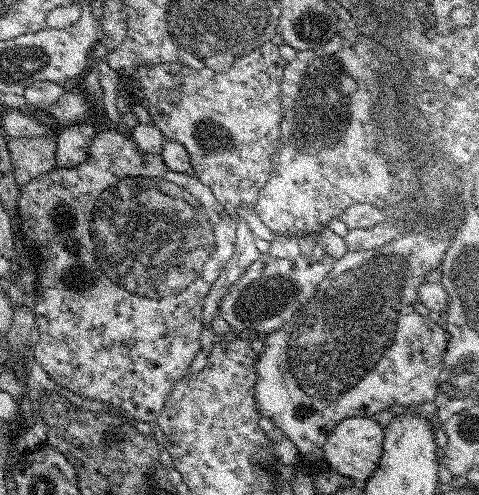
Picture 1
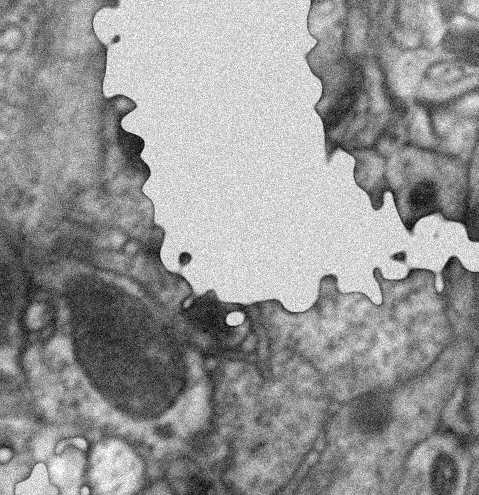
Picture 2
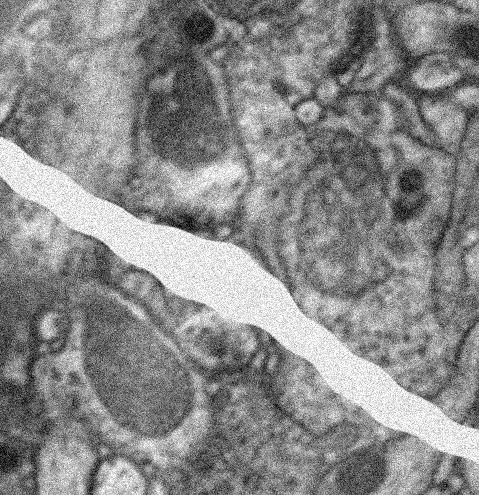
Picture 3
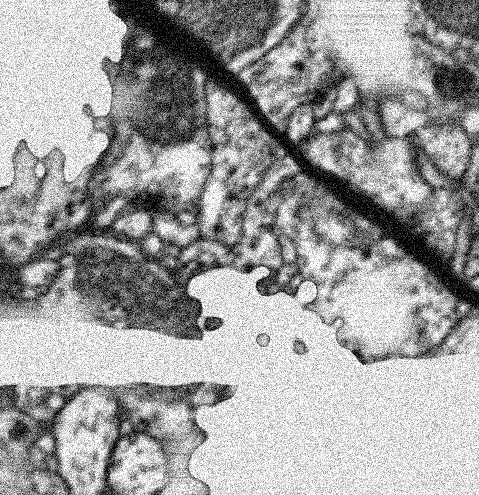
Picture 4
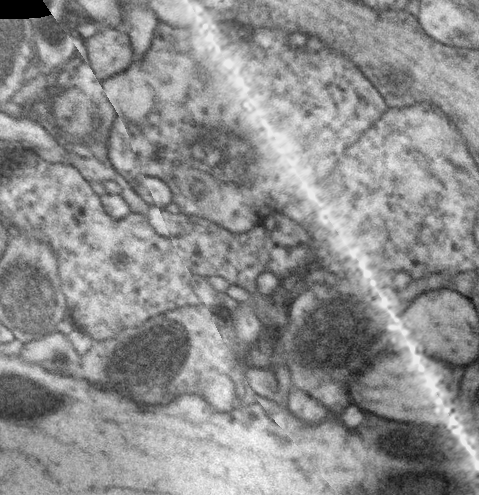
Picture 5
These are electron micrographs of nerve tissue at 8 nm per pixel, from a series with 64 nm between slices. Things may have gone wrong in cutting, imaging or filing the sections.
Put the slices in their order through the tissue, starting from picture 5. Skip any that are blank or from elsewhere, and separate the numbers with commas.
5, 4, 3, 2, 1

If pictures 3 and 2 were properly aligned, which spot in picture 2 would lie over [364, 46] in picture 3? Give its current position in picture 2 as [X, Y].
[358, 95]

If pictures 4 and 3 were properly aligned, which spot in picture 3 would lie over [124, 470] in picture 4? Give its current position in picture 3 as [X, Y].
[105, 493]

